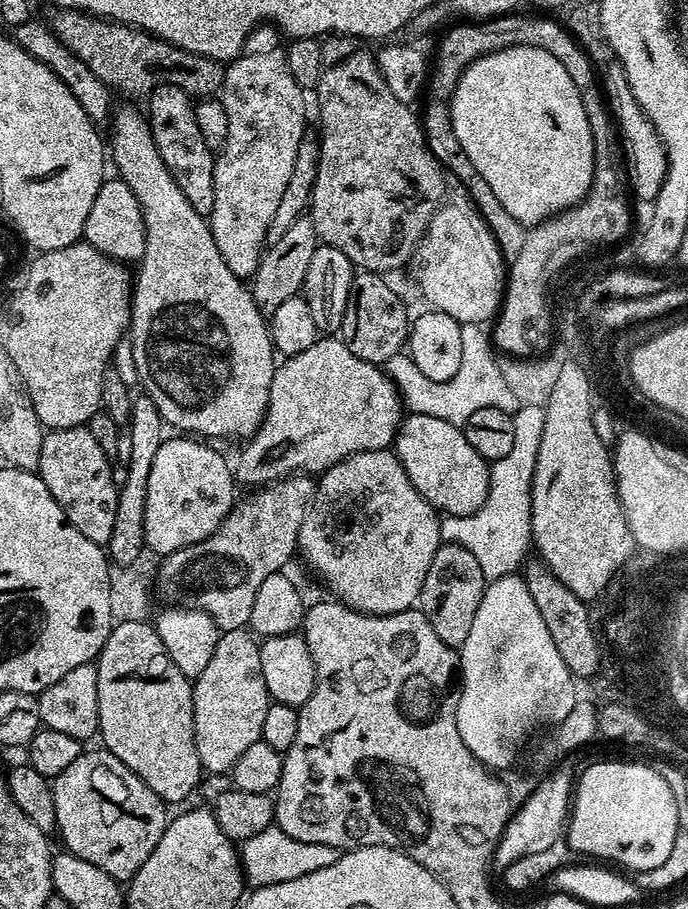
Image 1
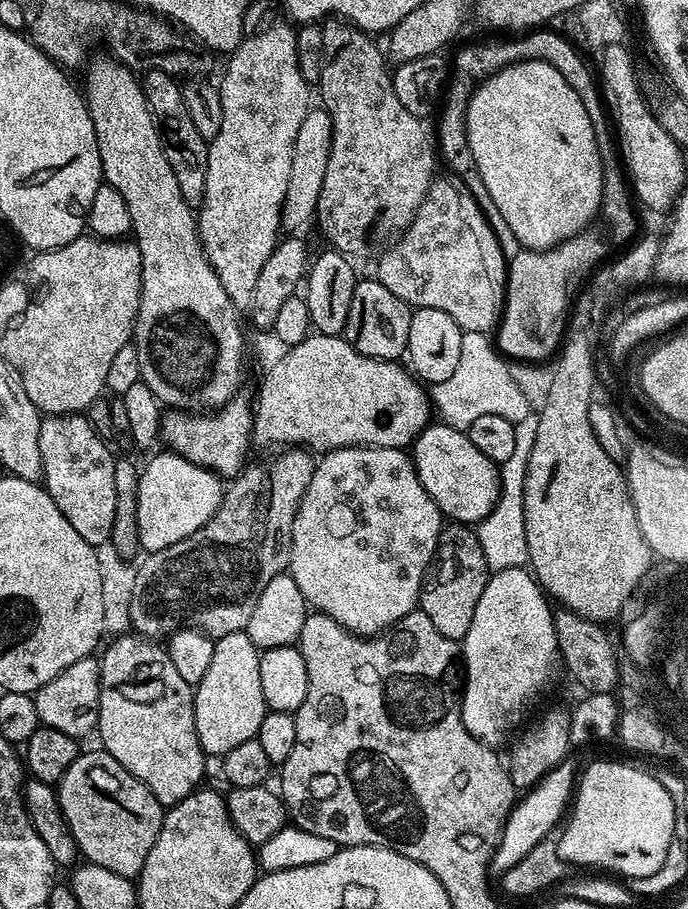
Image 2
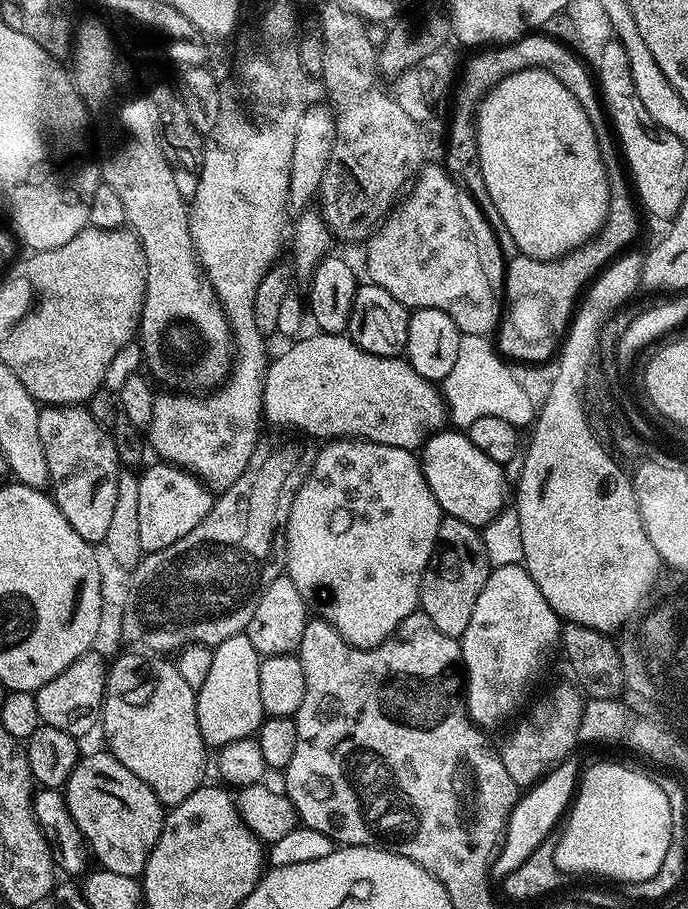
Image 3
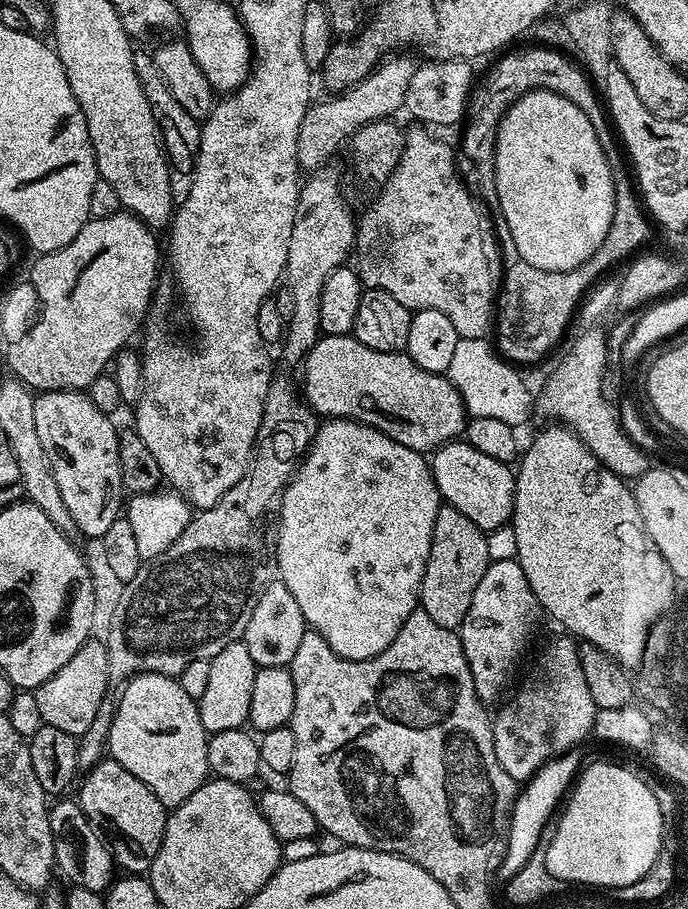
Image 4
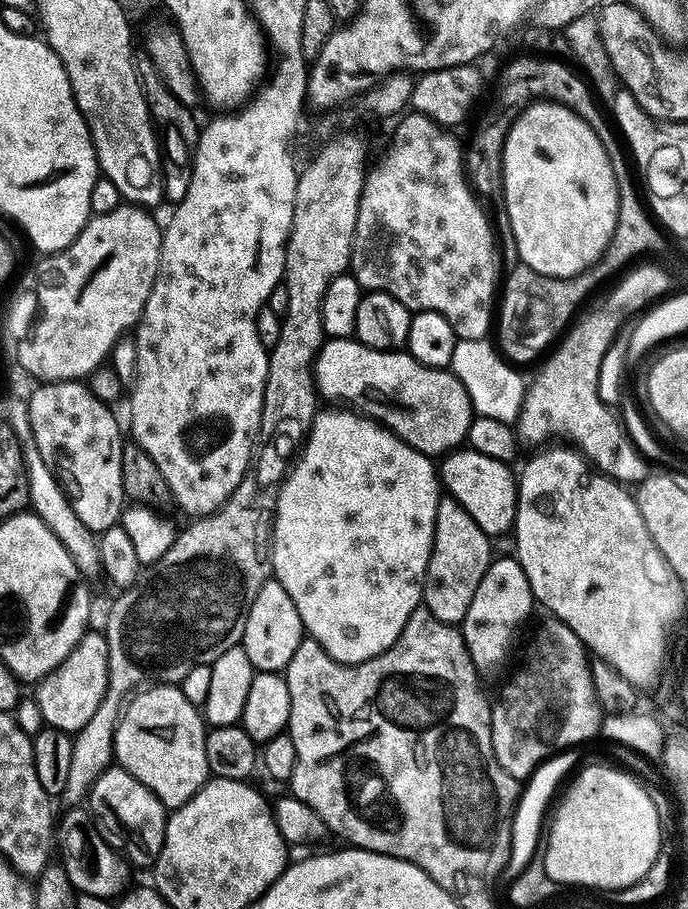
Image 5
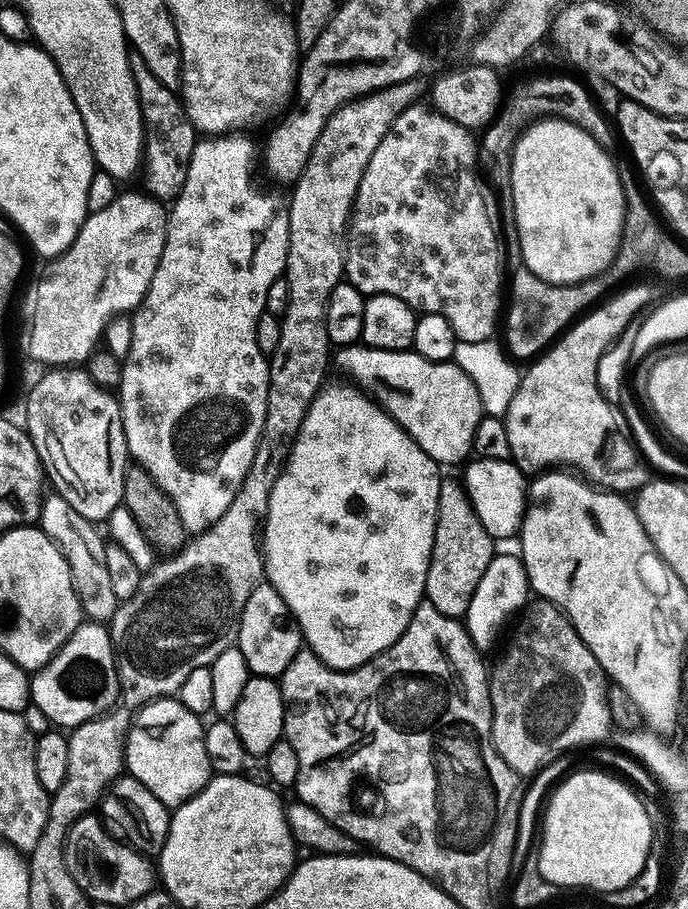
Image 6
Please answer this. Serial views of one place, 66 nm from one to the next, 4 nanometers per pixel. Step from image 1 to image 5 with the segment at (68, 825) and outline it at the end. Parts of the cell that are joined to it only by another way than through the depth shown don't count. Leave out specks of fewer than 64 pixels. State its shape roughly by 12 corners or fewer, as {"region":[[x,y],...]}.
{"region":[[113,766],[90,793],[117,824],[133,865],[155,861],[169,813],[149,788]]}

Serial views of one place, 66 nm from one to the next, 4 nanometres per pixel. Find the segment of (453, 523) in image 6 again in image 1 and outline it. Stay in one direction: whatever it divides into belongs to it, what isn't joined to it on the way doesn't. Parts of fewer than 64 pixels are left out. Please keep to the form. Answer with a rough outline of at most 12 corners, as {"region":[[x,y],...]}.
{"region":[[441,543],[418,607],[446,646],[466,642],[485,587],[466,546]]}

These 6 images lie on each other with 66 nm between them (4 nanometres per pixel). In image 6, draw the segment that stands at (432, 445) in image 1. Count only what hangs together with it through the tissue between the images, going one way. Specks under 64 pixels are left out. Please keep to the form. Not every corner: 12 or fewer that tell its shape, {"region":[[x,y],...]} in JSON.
{"region":[[469,459],[462,483],[486,534],[519,533],[530,484],[512,460]]}

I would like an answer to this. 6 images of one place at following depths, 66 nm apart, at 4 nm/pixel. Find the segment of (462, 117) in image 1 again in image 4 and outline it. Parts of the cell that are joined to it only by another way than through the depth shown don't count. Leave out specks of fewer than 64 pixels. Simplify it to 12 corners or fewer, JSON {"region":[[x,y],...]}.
{"region":[[546,88],[494,137],[521,261],[572,271],[616,184],[590,118]]}

